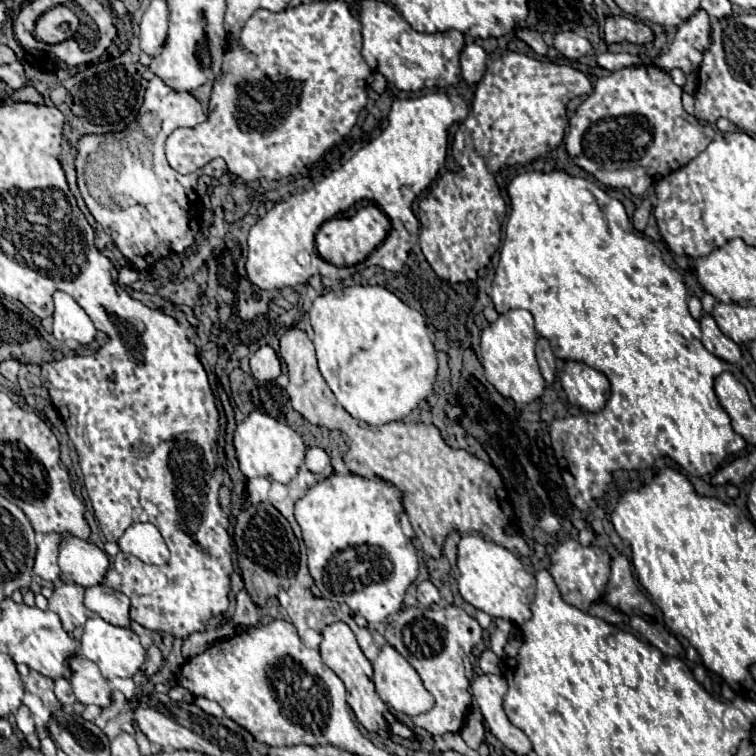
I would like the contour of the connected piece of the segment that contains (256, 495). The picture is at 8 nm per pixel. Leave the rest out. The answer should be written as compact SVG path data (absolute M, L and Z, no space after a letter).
M248 479L248 483L246 483L246 491L248 491L250 503L266 501L268 489L270 489L270 481L268 479Z

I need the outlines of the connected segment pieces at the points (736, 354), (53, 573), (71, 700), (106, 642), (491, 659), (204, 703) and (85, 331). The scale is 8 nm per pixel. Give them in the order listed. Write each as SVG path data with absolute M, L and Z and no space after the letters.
M704 315L700 319L700 327L702 327L702 343L710 353L728 363L738 363L742 359L740 347L718 329L716 321L710 315Z
M48 533L38 543L34 573L38 577L42 577L44 581L56 583L60 579L60 567L58 567L60 543L62 543L62 535L60 533Z
M56 679L56 689L54 689L58 701L64 705L64 707L70 707L76 703L76 697L72 693L72 685L66 681L66 679Z
M90 617L84 625L84 635L80 639L80 655L84 659L90 659L98 665L100 673L106 679L114 679L114 677L132 677L144 663L146 659L146 651L140 645L138 635L132 629L124 629L124 627L116 627L106 623L102 617Z
M484 649L480 655L480 669L484 673L500 675L500 667L502 667L502 659L492 649Z
M198 697L198 699L196 699L196 705L198 705L202 711L206 711L206 713L210 713L210 715L214 715L214 717L224 717L224 711L222 711L222 707L220 707L216 701L208 701L208 699L204 699L204 697Z
M54 293L54 331L52 335L58 341L74 339L80 345L88 345L96 337L96 327L92 325L90 317L84 309L66 293Z

